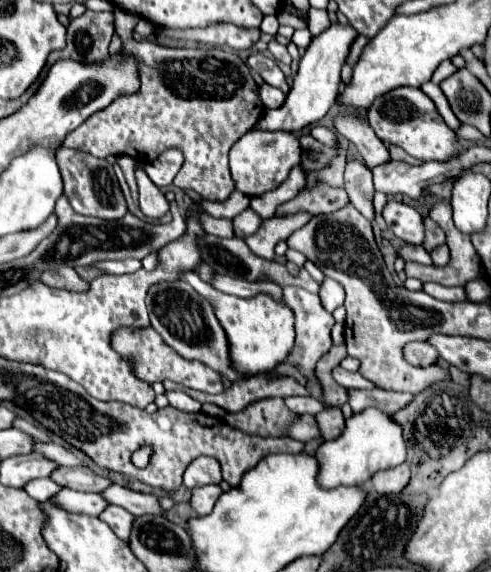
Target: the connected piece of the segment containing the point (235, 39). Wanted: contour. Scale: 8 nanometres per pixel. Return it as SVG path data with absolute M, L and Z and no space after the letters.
M225 22L189 30L189 38L193 38L193 40L230 46L236 50L244 50L253 46L259 40L259 34L261 34L259 28L239 28L235 24L225 24Z

